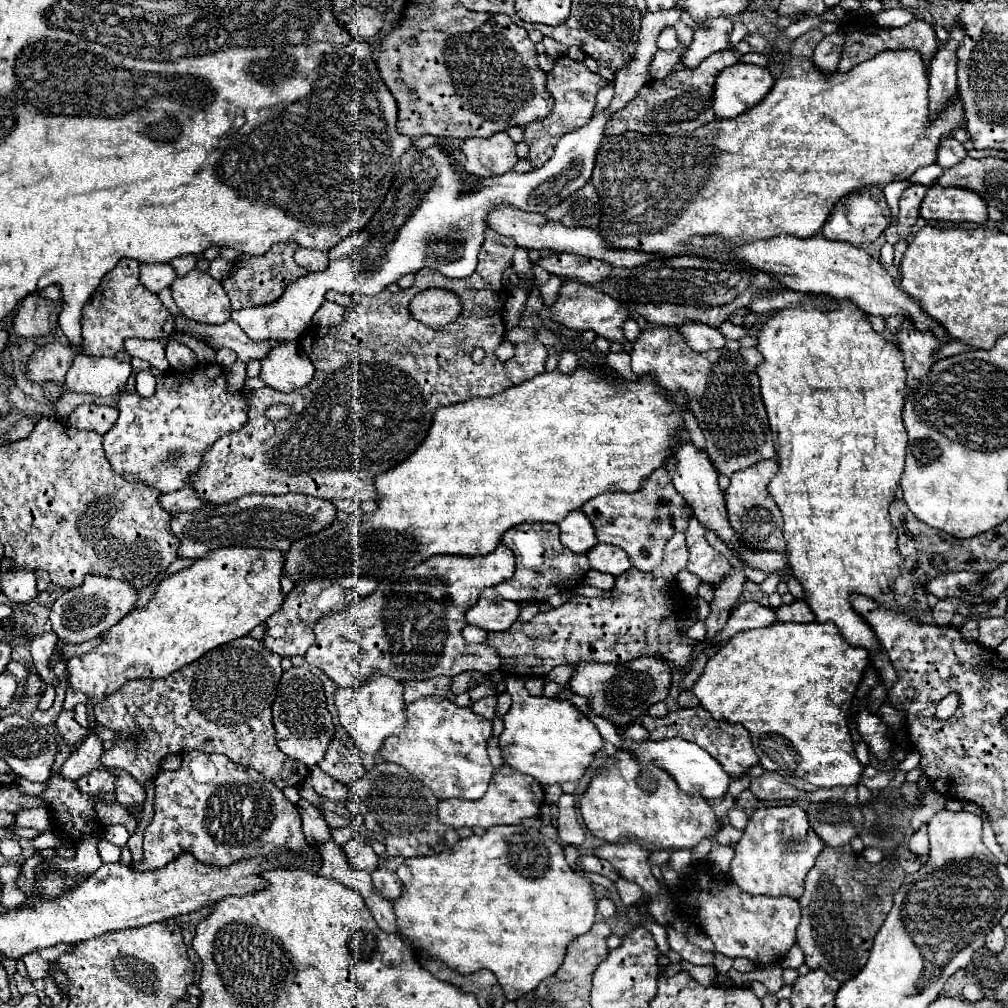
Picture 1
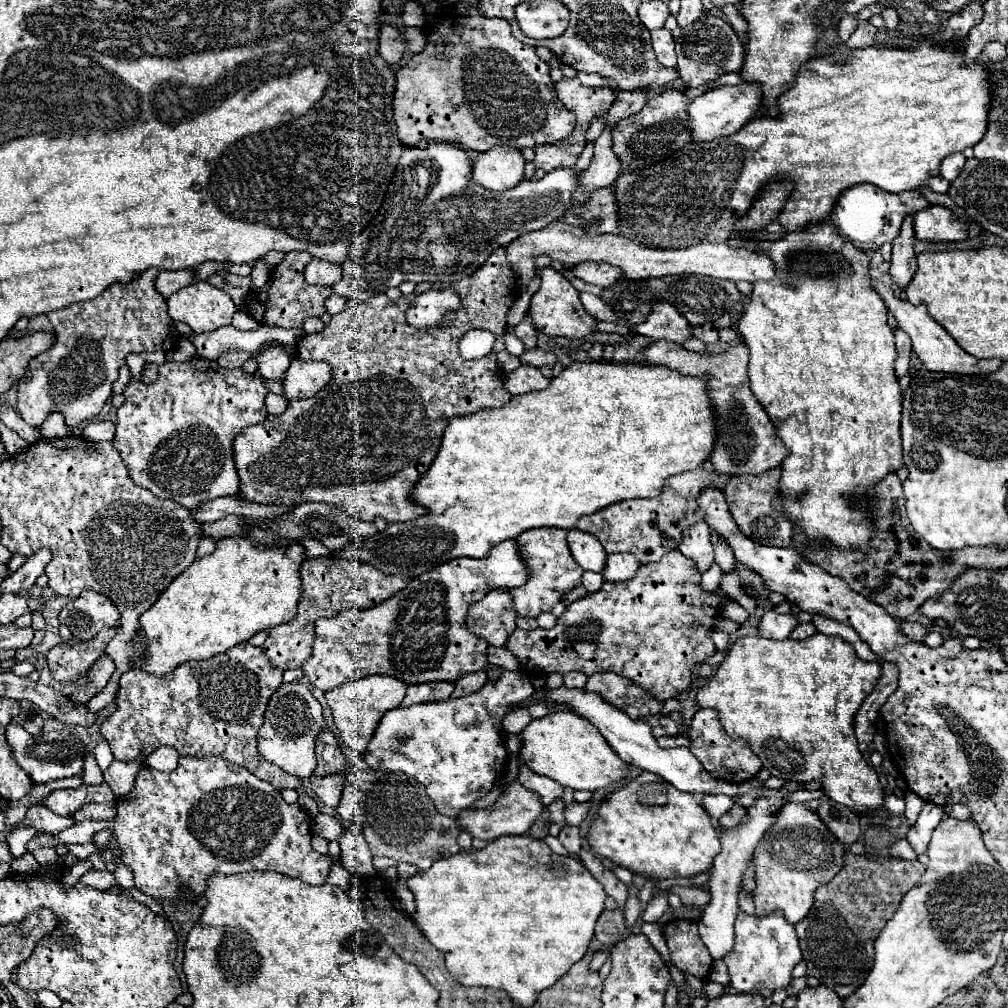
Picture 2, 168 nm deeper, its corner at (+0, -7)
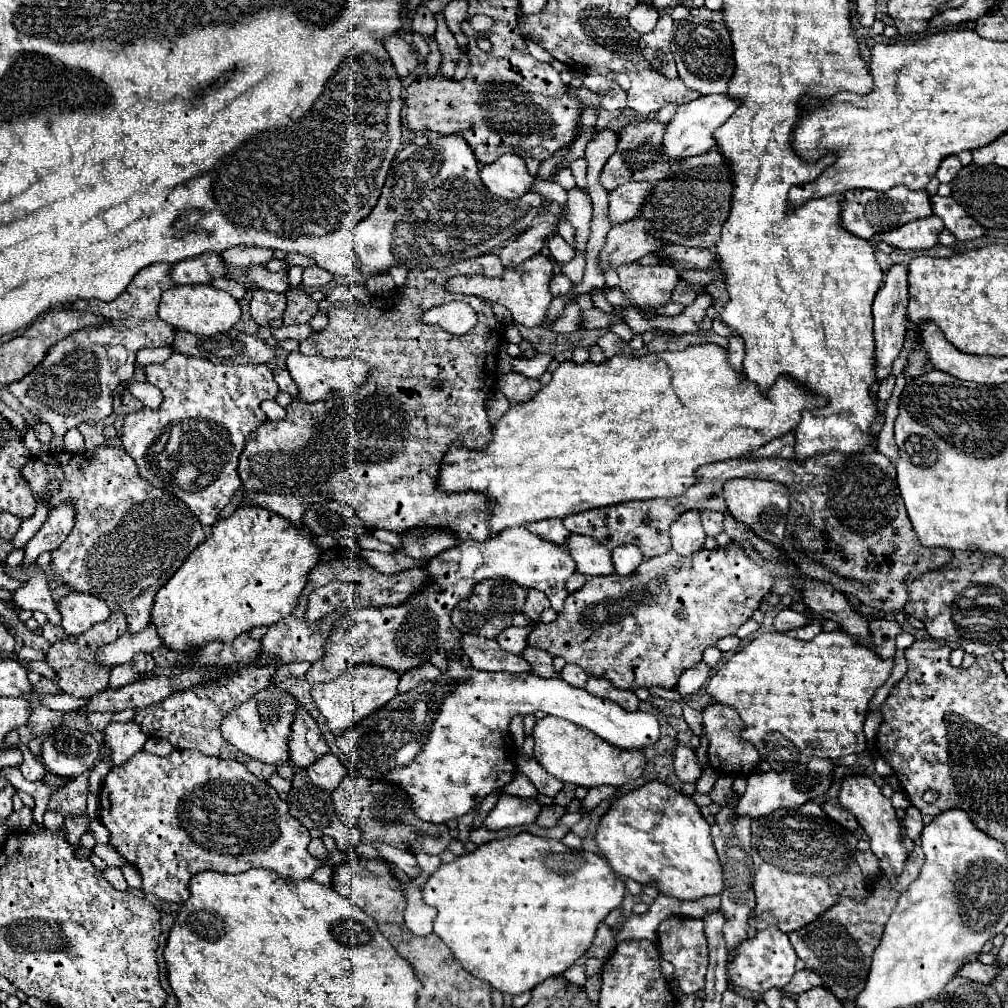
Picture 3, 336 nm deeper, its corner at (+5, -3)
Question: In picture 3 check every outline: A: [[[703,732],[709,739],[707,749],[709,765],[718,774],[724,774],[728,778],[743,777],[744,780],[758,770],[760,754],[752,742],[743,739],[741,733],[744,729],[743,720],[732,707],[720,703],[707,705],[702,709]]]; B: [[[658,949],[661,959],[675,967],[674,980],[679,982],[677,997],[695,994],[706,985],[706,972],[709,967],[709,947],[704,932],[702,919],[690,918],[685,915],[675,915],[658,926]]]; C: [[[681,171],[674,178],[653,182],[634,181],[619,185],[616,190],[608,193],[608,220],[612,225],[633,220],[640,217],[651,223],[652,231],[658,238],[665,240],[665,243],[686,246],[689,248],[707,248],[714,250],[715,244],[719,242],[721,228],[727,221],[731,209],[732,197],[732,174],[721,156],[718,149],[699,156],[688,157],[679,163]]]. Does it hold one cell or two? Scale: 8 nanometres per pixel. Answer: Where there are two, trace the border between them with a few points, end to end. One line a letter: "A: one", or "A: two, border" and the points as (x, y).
A: one
B: one
C: two, border (656, 183), (639, 210), (639, 216)

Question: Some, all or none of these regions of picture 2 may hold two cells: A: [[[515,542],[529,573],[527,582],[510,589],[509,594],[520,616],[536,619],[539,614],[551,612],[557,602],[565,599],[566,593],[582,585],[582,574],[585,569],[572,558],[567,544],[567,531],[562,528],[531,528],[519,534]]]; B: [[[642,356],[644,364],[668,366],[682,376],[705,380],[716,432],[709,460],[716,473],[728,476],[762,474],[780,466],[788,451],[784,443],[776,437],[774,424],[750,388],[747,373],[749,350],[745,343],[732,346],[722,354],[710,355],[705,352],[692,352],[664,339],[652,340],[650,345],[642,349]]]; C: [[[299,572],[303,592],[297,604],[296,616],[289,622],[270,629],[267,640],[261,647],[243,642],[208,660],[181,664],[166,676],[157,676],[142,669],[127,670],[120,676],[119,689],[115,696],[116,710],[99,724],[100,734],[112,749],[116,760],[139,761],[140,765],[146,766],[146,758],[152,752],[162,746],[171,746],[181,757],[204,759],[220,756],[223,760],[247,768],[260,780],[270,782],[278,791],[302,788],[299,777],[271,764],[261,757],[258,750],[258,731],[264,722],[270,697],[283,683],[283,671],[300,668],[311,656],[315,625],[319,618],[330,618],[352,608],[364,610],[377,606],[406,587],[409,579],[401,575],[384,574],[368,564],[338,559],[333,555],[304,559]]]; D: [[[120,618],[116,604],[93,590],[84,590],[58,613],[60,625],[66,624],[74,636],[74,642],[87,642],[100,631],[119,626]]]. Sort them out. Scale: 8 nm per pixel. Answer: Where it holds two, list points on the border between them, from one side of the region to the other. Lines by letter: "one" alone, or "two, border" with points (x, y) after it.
A: one
B: one
C: two, border (261, 647), (267, 659), (283, 670)
D: one

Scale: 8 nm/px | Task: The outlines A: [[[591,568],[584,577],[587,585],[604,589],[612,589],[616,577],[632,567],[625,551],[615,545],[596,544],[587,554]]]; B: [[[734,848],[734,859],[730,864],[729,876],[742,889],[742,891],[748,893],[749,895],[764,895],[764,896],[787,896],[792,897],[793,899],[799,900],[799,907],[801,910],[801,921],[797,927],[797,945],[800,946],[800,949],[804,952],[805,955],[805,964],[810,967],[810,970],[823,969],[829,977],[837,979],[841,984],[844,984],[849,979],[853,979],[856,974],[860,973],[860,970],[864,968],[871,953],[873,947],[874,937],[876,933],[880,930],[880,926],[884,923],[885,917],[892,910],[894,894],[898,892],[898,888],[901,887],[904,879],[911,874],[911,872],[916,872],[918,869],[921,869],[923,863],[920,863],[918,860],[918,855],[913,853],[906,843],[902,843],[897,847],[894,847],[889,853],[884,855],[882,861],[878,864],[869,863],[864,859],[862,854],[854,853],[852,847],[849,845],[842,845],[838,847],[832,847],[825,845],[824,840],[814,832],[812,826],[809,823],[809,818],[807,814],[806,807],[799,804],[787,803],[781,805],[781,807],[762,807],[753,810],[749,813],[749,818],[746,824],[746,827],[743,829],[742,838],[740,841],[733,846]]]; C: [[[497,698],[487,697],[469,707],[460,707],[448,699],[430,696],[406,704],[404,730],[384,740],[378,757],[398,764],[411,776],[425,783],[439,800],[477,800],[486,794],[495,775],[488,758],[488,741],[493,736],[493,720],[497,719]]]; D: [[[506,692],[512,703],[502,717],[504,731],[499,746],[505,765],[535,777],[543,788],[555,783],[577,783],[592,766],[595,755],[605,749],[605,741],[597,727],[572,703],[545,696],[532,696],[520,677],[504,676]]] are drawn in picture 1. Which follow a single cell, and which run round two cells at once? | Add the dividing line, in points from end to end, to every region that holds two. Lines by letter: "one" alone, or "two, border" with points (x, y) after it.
A: two, border (591, 568), (607, 572), (615, 577)
B: two, border (825, 845), (817, 854), (813, 866), (807, 872), (803, 892), (799, 899)
C: two, border (471, 706), (475, 712), (492, 722)
D: one

